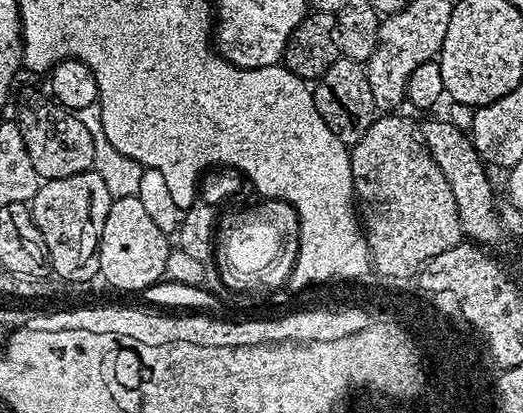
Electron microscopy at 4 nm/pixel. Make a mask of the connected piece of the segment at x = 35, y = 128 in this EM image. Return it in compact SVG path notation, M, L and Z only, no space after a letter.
M34 93L28 96L22 103L16 122L22 131L23 142L29 152L30 163L34 166L35 173L42 181L53 181L58 178L69 178L72 174L89 172L93 168L94 141L92 135L86 130L86 126L79 121L73 110L66 110L47 94Z

